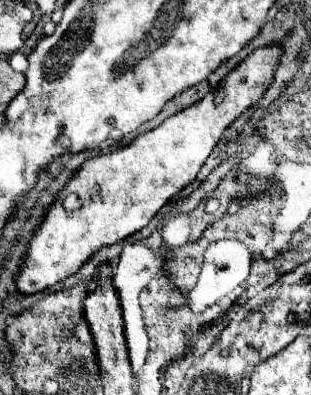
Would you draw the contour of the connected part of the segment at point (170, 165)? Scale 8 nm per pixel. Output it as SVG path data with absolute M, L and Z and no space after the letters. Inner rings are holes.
M272 45L272 47L264 47L264 49L256 49L252 51L236 69L232 69L226 79L218 85L218 89L210 91L202 101L186 107L184 111L176 113L174 117L166 119L162 125L158 125L156 129L138 135L130 145L116 149L112 153L100 155L100 157L92 157L88 159L82 169L74 175L74 179L68 183L68 187L62 191L60 199L48 209L46 219L42 221L42 225L38 227L30 249L28 249L28 257L26 263L22 265L18 277L16 277L16 285L22 293L38 293L70 275L74 275L94 253L98 253L102 247L110 247L122 239L126 239L128 235L144 229L150 219L174 197L178 195L186 185L190 185L200 167L204 165L204 161L208 159L208 155L212 153L214 145L218 143L218 139L222 137L224 129L246 109L250 109L252 105L258 103L258 99L262 97L262 93L268 89L268 85L272 83L276 65L278 65L278 57L280 57L280 47ZM100 185L100 193L92 197L92 189ZM64 193L78 193L84 201L84 207L80 211L68 211L62 203Z

